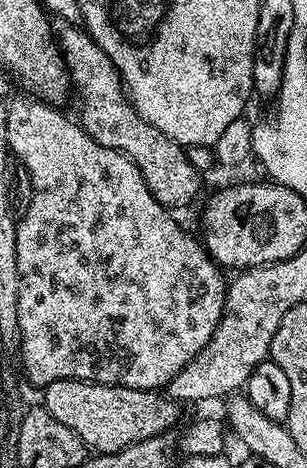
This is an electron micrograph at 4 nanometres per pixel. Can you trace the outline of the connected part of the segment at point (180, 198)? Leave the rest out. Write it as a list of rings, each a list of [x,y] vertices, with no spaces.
[[[66,23],[61,27],[63,29],[57,30],[56,37],[60,42],[62,57],[66,61],[66,70],[70,73],[76,101],[78,97],[82,104],[80,124],[87,135],[104,147],[125,155],[140,171],[140,175],[144,175],[148,191],[152,191],[155,199],[167,209],[179,211],[185,205],[192,204],[203,178],[186,157],[186,149],[139,115],[126,96],[126,87],[112,59],[104,55],[102,48],[93,41],[85,28],[74,23]]]

